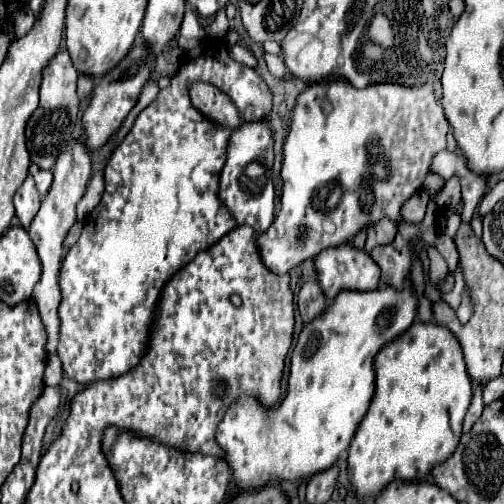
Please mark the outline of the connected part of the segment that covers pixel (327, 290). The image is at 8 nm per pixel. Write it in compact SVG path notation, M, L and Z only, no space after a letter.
M350 243L324 249L316 255L314 267L328 301L332 301L342 289L372 291L380 283L378 265L366 251L354 249Z

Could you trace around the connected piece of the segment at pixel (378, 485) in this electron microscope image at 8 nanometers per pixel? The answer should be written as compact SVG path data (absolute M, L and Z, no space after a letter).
M414 323L404 335L380 349L374 359L374 369L376 393L348 449L348 477L358 497L374 497L394 479L420 481L434 465L448 459L458 445L462 421L472 401L472 381L466 371L460 343L450 329L438 323Z

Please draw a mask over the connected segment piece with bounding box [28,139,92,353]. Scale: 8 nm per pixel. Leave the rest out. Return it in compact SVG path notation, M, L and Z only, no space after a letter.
M76 139L72 141L56 159L56 165L52 169L54 179L52 179L52 187L48 191L48 195L42 199L40 211L36 213L28 235L38 251L40 263L42 263L42 277L34 287L32 299L38 305L38 311L42 315L44 327L48 331L48 353L56 353L56 333L60 327L60 321L56 317L56 309L60 305L60 287L58 287L58 271L60 271L60 263L62 263L62 241L66 239L70 227L76 223L76 205L82 199L86 185L90 181L92 175L92 159L90 159L90 151L84 145L84 139Z

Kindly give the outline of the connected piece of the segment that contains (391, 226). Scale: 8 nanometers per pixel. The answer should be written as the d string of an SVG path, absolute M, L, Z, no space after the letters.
M380 219L378 223L374 223L374 225L370 225L368 229L366 229L366 233L368 233L368 239L366 239L366 251L370 251L372 247L376 247L376 245L386 245L388 241L392 241L392 237L396 235L396 221L392 221L392 219Z

